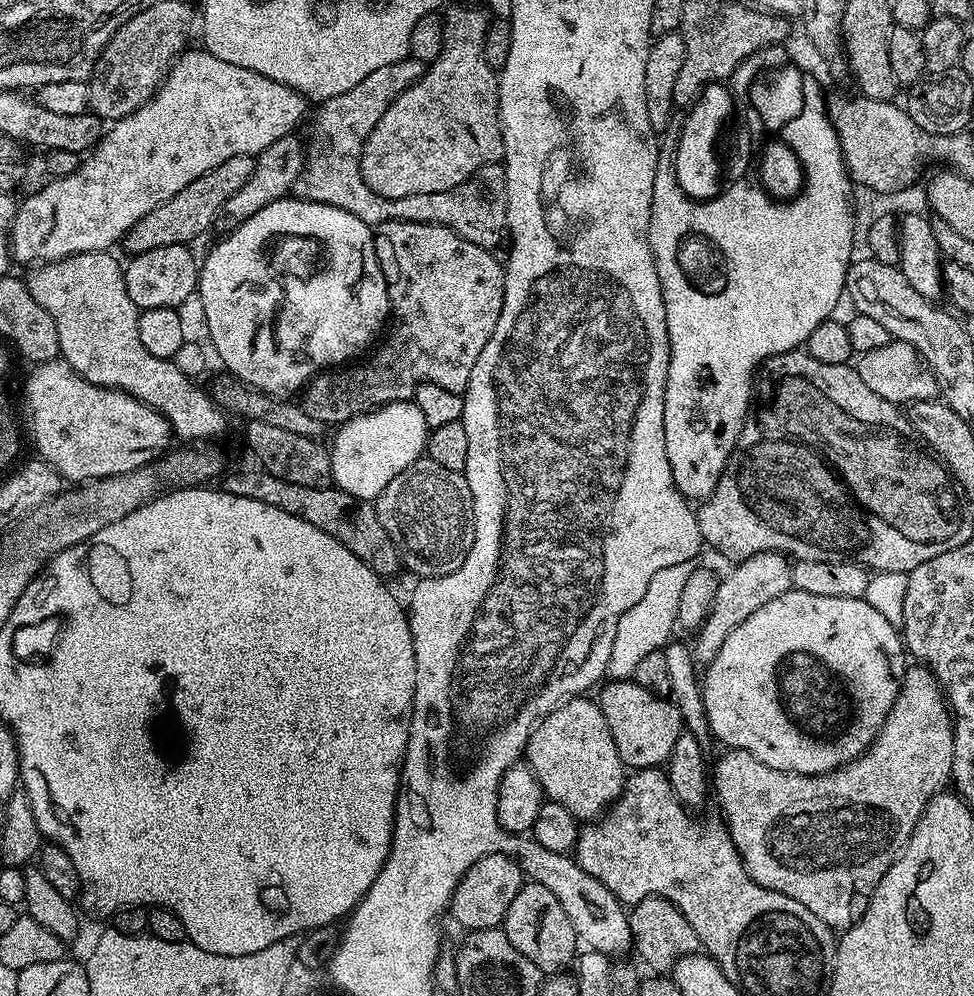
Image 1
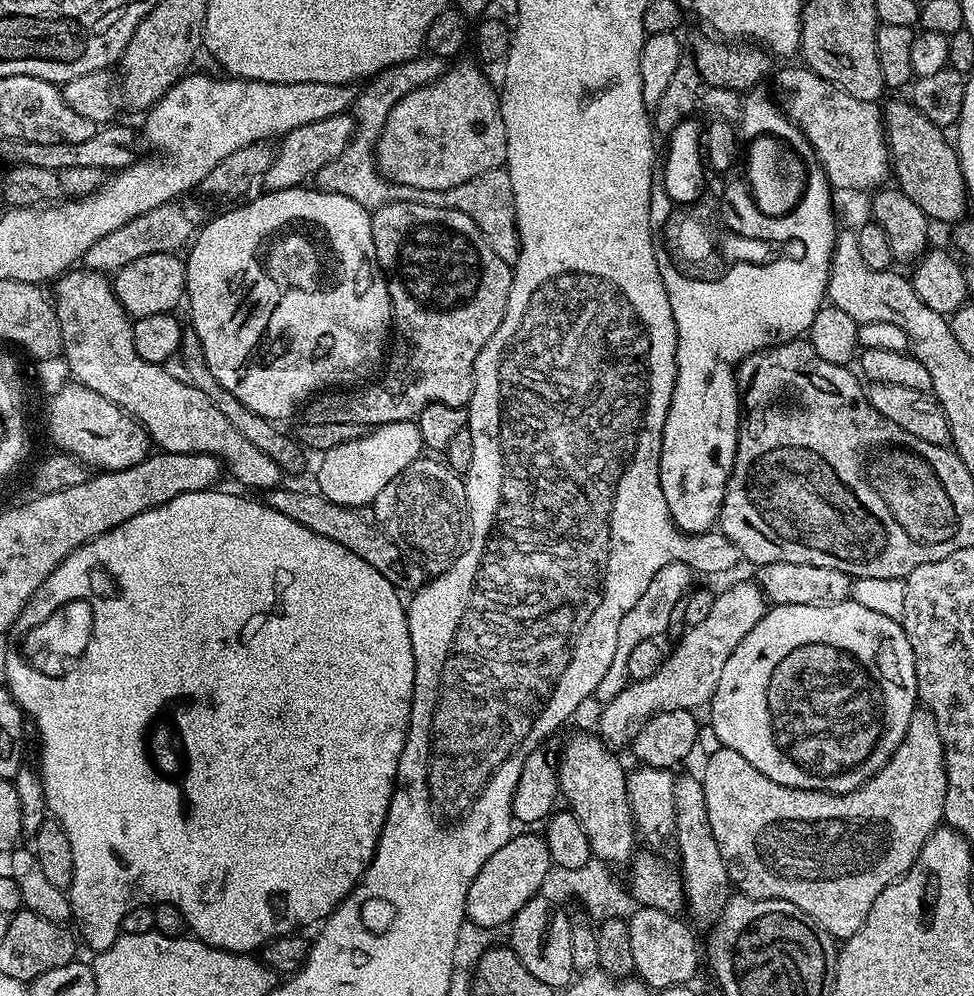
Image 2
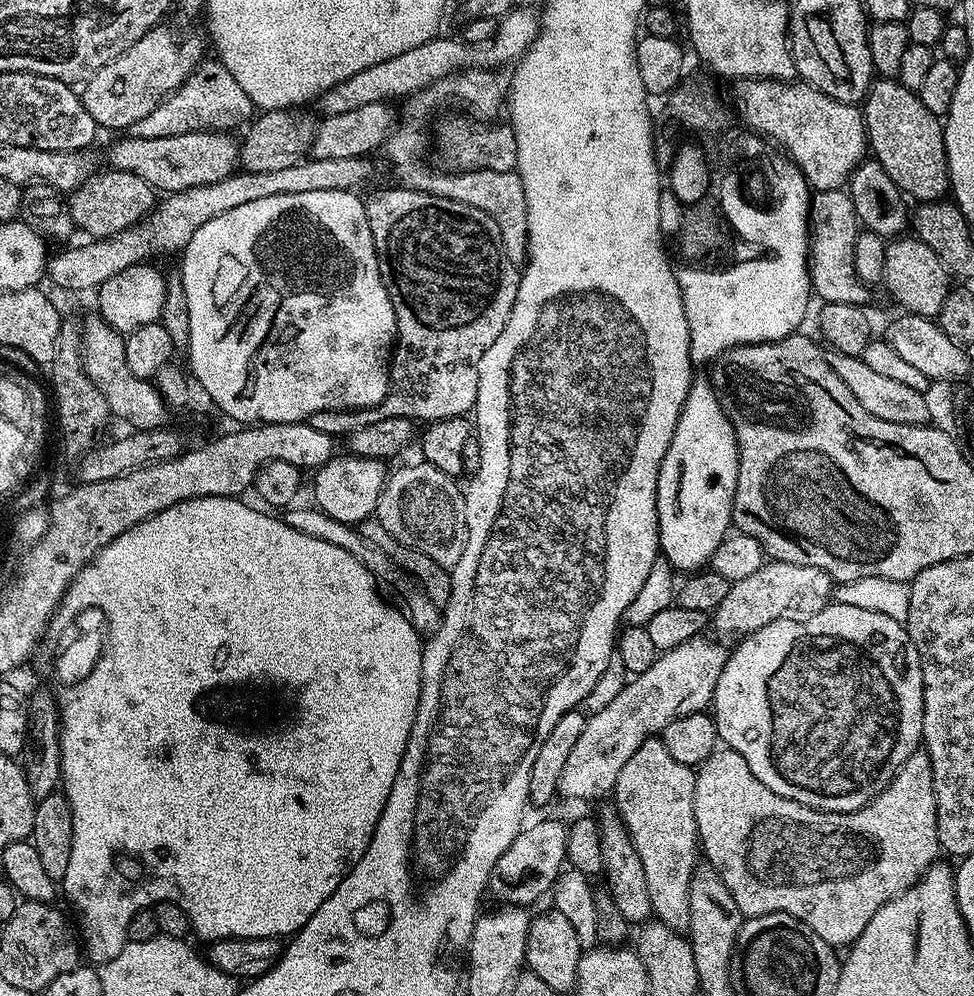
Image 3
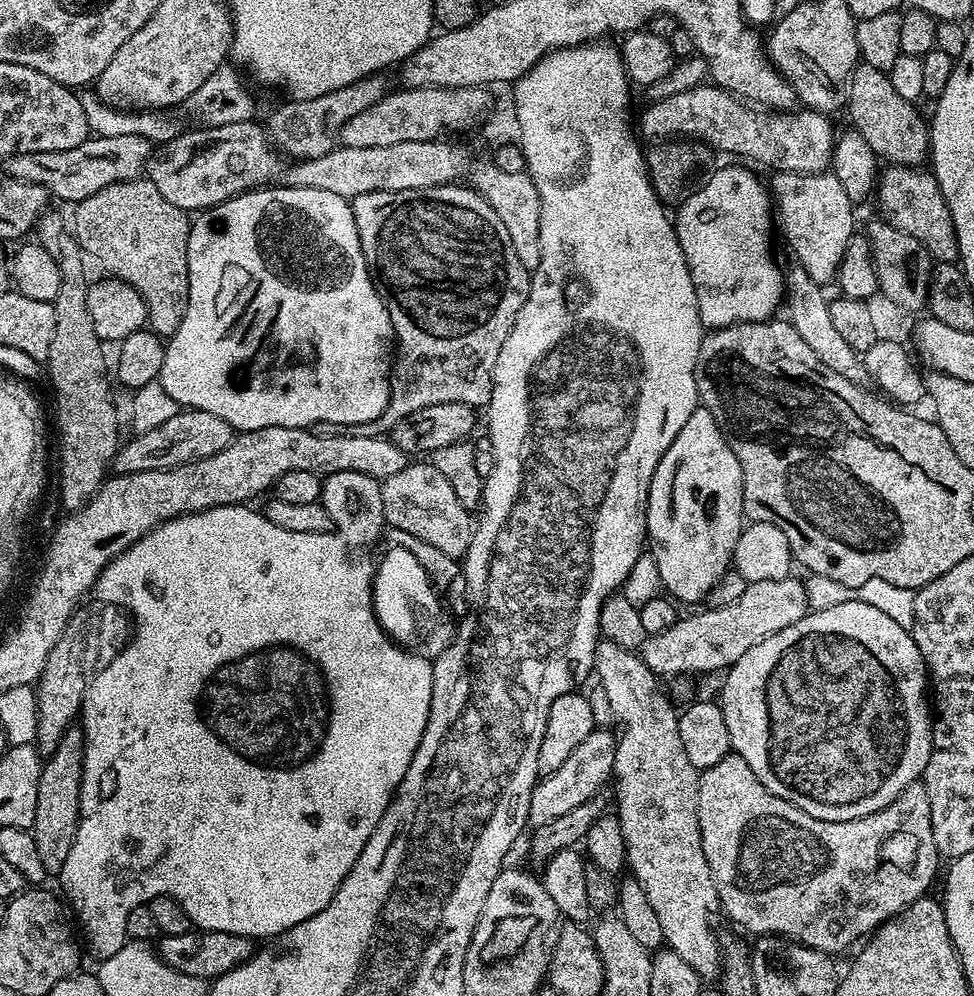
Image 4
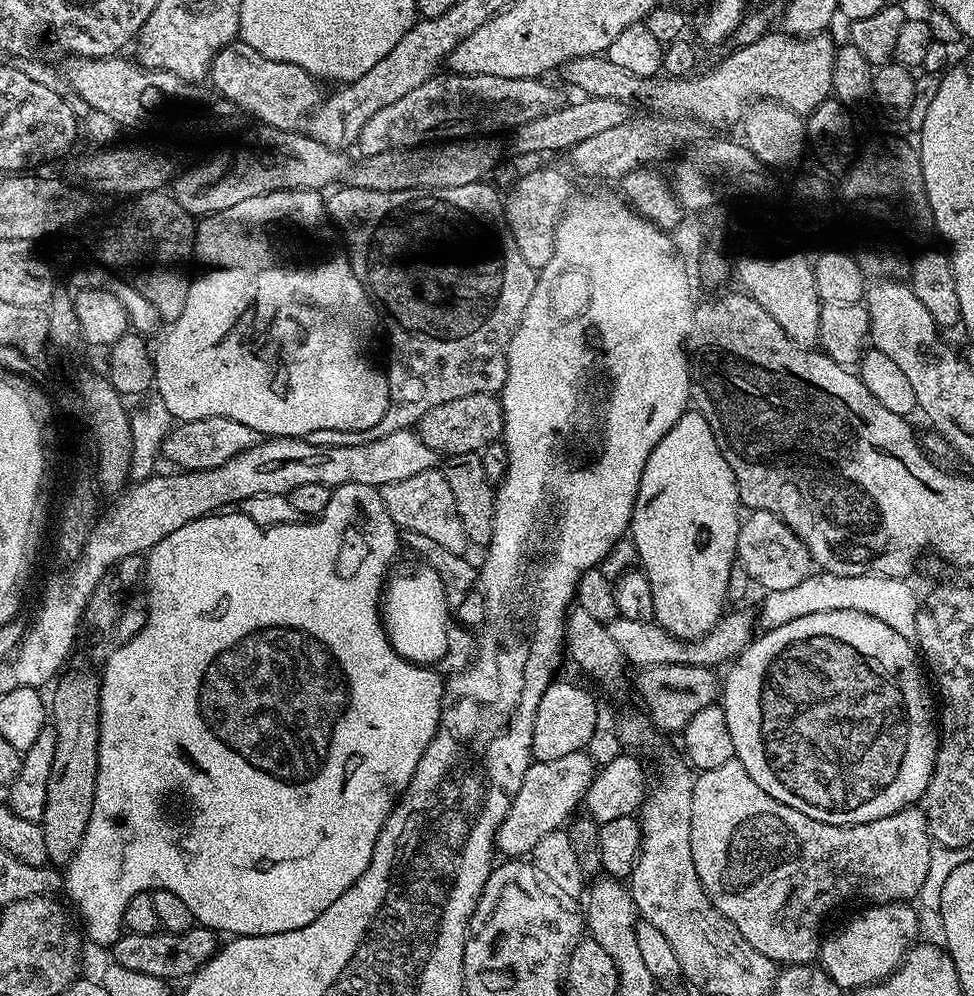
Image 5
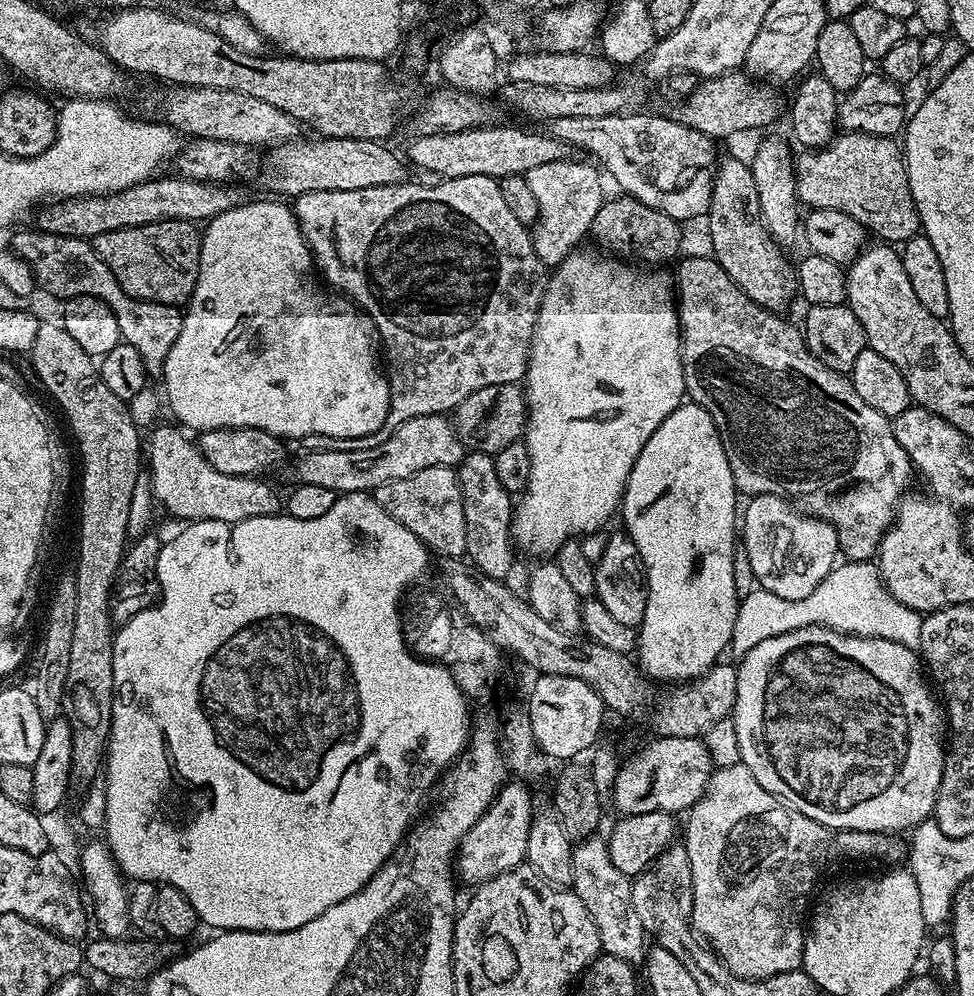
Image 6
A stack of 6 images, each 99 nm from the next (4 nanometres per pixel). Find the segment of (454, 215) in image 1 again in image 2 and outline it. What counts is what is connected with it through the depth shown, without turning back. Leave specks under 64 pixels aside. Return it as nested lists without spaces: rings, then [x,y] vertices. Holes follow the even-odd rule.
[[[421,54],[413,60],[401,64],[391,64],[386,70],[376,73],[357,91],[356,102],[350,112],[356,122],[356,130],[352,133],[352,141],[346,146],[334,162],[322,166],[315,176],[315,183],[321,192],[342,194],[346,198],[354,198],[369,210],[381,208],[390,202],[422,202],[426,206],[442,206],[450,210],[462,210],[462,214],[470,214],[480,228],[484,240],[502,258],[502,262],[515,266],[520,257],[520,231],[516,228],[516,207],[514,206],[514,186],[510,186],[510,174],[504,168],[495,168],[486,174],[478,174],[478,178],[470,178],[470,182],[462,182],[462,186],[454,186],[441,192],[418,192],[406,190],[393,180],[388,180],[376,167],[376,143],[380,131],[384,129],[386,118],[390,118],[390,110],[406,94],[434,82],[446,71],[446,60],[443,56]]]

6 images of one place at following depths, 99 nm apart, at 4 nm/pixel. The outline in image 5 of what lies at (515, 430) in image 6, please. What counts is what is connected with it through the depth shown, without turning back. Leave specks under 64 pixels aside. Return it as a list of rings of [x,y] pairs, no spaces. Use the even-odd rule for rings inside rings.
[[[491,392],[466,394],[466,398],[442,402],[442,406],[434,406],[434,410],[422,414],[418,431],[426,446],[445,457],[471,452],[481,453],[487,444],[497,443],[504,435],[504,411],[500,405],[499,395]]]

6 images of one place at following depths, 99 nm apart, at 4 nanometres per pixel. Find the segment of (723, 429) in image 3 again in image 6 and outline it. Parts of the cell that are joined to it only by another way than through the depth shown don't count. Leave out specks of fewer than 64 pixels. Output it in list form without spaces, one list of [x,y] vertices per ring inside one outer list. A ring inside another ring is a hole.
[[[691,402],[679,404],[674,410],[674,414],[670,414],[670,418],[666,418],[666,422],[662,422],[662,426],[658,426],[658,430],[654,430],[654,434],[650,434],[650,442],[646,442],[646,446],[642,446],[642,454],[638,454],[638,458],[634,462],[634,470],[630,470],[630,478],[628,485],[624,488],[622,501],[622,516],[624,512],[625,524],[623,527],[626,529],[626,535],[638,546],[644,559],[644,566],[648,569],[646,614],[638,629],[634,656],[638,661],[640,671],[653,682],[661,682],[660,680],[687,682],[704,672],[709,672],[723,657],[720,655],[726,652],[732,643],[734,618],[738,614],[738,597],[734,590],[734,554],[738,547],[738,504],[736,508],[736,499],[738,499],[738,493],[734,474],[730,474],[730,462],[726,462],[726,450],[722,450],[722,438],[714,426],[714,418],[710,418],[710,414],[706,414],[706,410],[702,406]]]

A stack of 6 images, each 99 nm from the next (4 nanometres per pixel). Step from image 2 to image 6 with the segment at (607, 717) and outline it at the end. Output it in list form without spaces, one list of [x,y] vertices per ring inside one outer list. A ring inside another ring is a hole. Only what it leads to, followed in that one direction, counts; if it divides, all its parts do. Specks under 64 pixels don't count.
[[[505,783],[500,793],[494,798],[492,805],[470,826],[470,830],[462,838],[460,851],[456,853],[455,871],[459,879],[471,886],[479,886],[492,880],[498,874],[521,867],[526,860],[526,842],[530,834],[532,817],[532,796],[528,793],[527,783]]]

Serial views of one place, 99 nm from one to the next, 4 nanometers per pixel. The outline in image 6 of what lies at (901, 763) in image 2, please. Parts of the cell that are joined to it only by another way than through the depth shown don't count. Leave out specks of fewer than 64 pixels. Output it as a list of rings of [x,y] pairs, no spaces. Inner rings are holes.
[[[738,763],[734,766],[725,768],[716,768],[712,773],[710,782],[702,794],[698,803],[688,809],[686,813],[688,825],[683,825],[682,843],[686,850],[686,858],[690,858],[690,874],[692,875],[692,928],[696,935],[703,938],[714,949],[717,956],[723,960],[725,966],[731,970],[734,975],[740,976],[743,980],[765,980],[774,974],[786,974],[787,972],[797,971],[802,965],[802,954],[804,953],[804,933],[806,931],[806,912],[804,916],[803,908],[807,906],[808,896],[816,888],[816,876],[820,876],[828,868],[831,860],[896,860],[901,859],[902,844],[900,844],[895,835],[886,832],[850,832],[847,830],[833,830],[814,822],[814,818],[806,818],[798,810],[789,808],[783,800],[779,800],[774,794],[762,790],[750,774],[750,770],[744,764]]]

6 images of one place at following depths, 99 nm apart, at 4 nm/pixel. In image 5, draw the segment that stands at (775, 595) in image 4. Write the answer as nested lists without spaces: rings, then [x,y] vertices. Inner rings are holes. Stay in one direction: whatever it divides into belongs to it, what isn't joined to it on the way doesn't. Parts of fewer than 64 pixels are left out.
[[[732,612],[721,616],[720,621],[698,640],[679,640],[665,632],[659,624],[652,620],[631,620],[620,616],[607,623],[610,630],[610,638],[622,650],[625,661],[629,665],[636,664],[640,668],[653,668],[663,664],[693,664],[703,668],[715,669],[716,664],[727,665],[736,659],[754,639],[754,616],[748,612]]]

